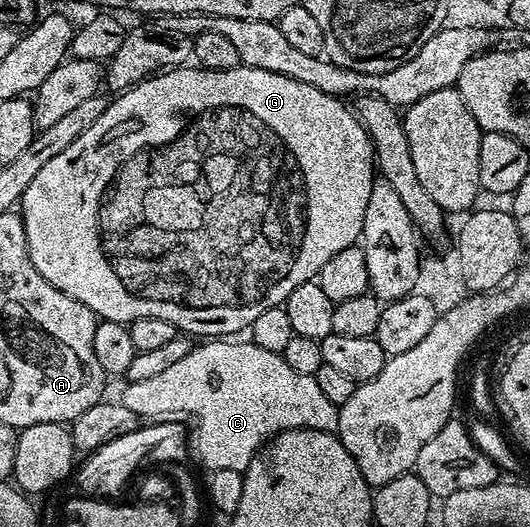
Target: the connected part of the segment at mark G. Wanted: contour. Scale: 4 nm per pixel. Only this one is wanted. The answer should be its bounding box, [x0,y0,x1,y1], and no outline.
[21,64,373,340]

